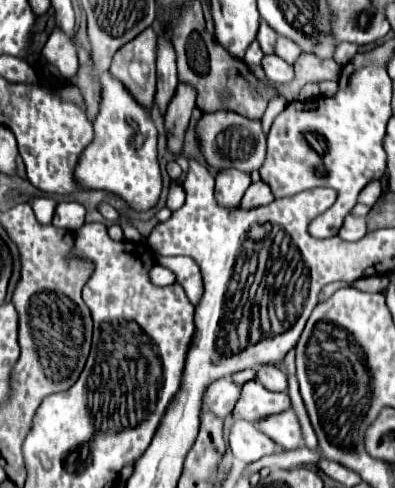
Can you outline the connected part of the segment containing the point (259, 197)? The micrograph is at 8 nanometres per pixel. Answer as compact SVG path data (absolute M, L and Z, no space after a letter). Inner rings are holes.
M258 170L252 172L251 179L254 184L250 184L250 188L246 190L246 194L244 194L242 202L240 202L240 208L244 208L244 210L256 208L256 206L264 206L264 204L268 204L268 202L274 200L274 198L272 198L272 192L270 192L270 188L268 188L268 184L264 184L264 182L260 180Z

